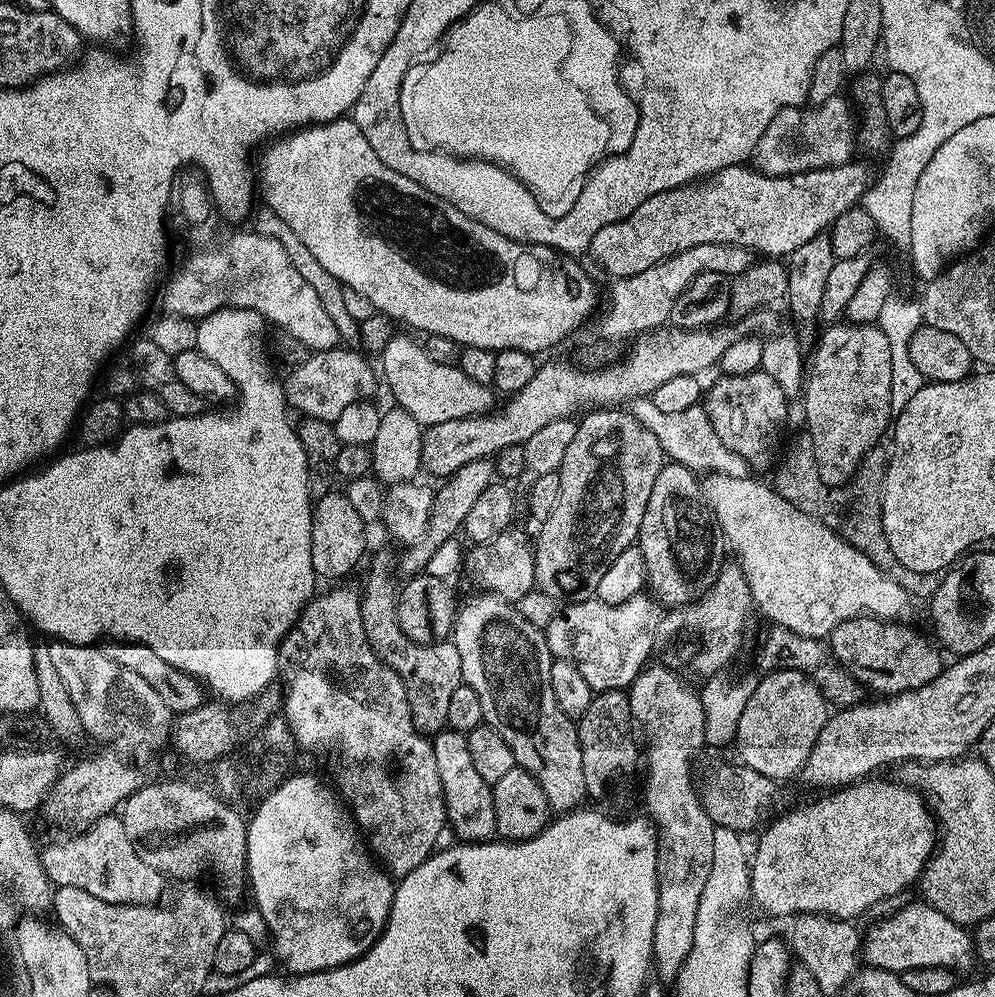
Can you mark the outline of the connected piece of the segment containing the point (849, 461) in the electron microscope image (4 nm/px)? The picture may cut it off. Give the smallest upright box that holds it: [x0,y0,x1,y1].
[803,322,893,490]

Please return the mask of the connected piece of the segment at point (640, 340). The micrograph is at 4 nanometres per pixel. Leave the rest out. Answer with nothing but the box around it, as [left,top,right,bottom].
[421,310,777,478]

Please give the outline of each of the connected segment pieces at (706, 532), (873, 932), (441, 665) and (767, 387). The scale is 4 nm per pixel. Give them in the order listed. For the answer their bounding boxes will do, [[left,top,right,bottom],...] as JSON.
[[638,463,725,609],[862,902,974,972],[360,552,462,734],[702,370,789,474]]

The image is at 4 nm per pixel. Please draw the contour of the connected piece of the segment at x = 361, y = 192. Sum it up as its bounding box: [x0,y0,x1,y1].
[258,118,597,354]

